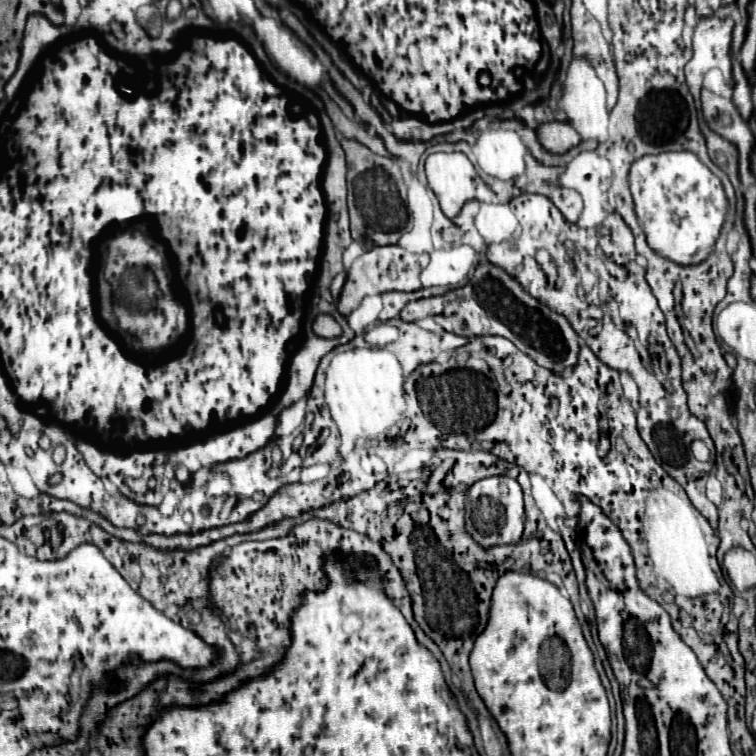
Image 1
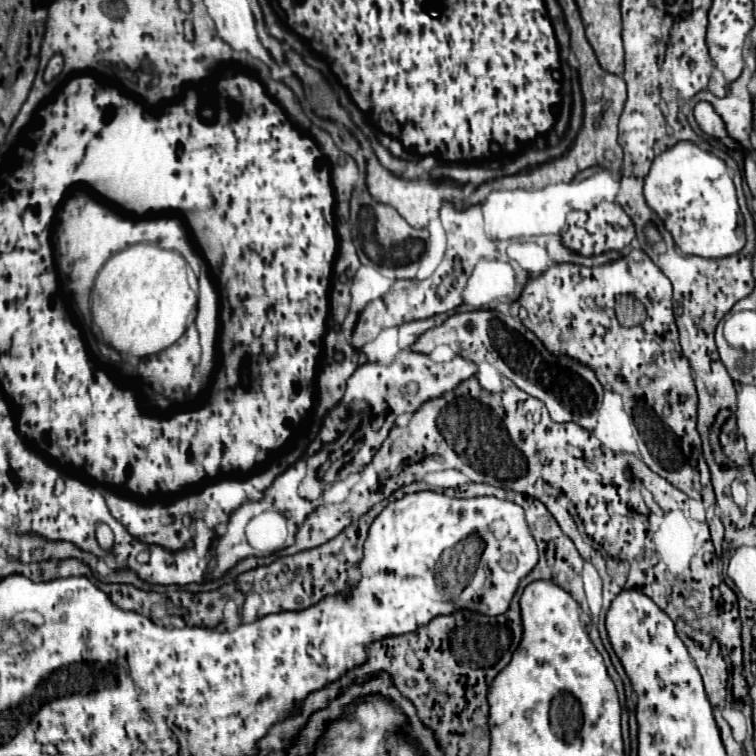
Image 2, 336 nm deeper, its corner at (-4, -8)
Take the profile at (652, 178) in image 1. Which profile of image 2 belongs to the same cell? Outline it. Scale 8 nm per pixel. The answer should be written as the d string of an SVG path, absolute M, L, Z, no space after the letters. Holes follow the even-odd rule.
M679 142L659 154L645 178L647 206L661 218L683 254L701 258L727 258L745 246L743 216L735 186L725 162L693 142Z

